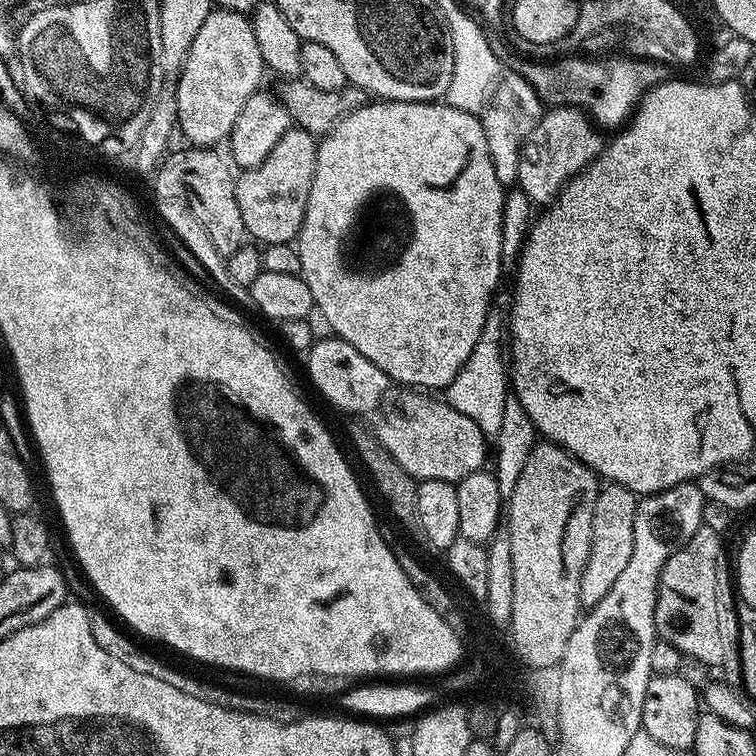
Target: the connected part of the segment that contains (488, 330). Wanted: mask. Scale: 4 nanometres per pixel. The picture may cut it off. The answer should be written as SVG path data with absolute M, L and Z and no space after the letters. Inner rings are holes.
M496 310L489 311L482 334L478 342L474 342L474 350L470 350L470 358L458 370L454 382L446 389L446 403L466 414L468 418L480 426L488 438L494 438L501 429L503 407L510 393L510 372L506 367L506 324L500 321Z

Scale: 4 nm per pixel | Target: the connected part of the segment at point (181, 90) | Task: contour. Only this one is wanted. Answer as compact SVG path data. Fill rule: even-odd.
M216 8L202 22L202 30L194 37L194 42L184 59L176 82L176 123L179 135L184 135L189 145L198 148L212 148L216 143L227 141L234 122L246 98L250 98L261 87L260 79L266 76L262 54L258 54L258 41L254 39L251 19L245 13L231 12L225 8Z

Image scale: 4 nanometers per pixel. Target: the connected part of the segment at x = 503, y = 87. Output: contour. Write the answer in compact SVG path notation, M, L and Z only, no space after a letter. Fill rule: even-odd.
M507 73L501 77L480 117L483 122L483 134L486 135L487 149L491 162L494 163L495 178L505 188L516 184L521 146L541 120L543 113L543 103L524 78L516 73Z

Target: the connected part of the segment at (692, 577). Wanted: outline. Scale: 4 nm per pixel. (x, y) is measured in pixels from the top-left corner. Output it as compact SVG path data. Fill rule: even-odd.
M702 526L694 534L694 538L690 538L690 542L682 546L682 550L675 552L670 562L662 566L654 610L657 637L663 643L674 646L674 650L678 650L681 656L698 658L698 662L708 665L712 670L722 667L730 655L735 655L740 639L740 626L736 619L734 603L734 584L730 579L730 556L729 553L728 556L724 553L724 544L720 540L723 540L721 533Z

